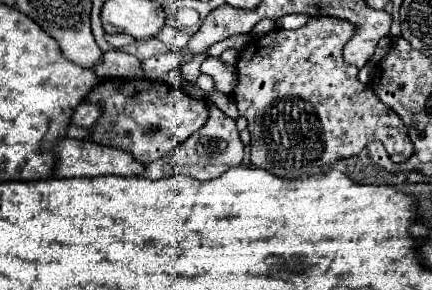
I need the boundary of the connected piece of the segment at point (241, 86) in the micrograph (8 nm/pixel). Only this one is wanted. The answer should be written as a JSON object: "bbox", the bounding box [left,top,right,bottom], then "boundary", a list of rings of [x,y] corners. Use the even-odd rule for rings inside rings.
{"bbox":[233,17,411,179],"boundary":[[[315,17],[309,19],[303,27],[295,31],[273,29],[269,37],[247,45],[237,61],[237,87],[233,97],[239,109],[239,115],[249,121],[251,133],[251,167],[265,169],[281,179],[301,179],[315,173],[321,173],[327,165],[359,155],[367,143],[381,141],[389,157],[399,163],[411,157],[411,141],[407,141],[407,129],[395,111],[375,97],[375,93],[357,79],[359,69],[347,65],[341,57],[345,43],[355,35],[357,27],[349,21],[339,21],[335,17]]]}

